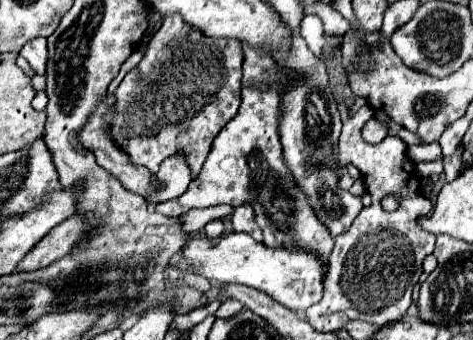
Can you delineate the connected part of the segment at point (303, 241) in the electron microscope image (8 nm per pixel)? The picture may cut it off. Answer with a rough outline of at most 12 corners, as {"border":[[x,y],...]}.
{"border":[[243,85],[169,217],[243,205],[267,247],[303,247],[323,263],[329,229],[283,161],[279,93]]}

